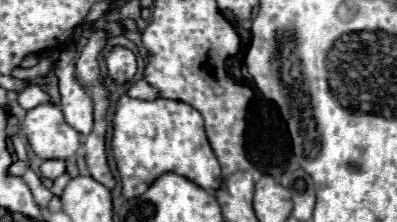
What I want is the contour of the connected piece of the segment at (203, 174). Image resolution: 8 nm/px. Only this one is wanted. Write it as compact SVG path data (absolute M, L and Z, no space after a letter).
M124 93L116 103L112 127L112 155L116 159L124 197L138 197L156 177L170 171L196 181L202 189L216 191L216 185L220 185L220 165L204 133L202 115L188 103L170 99L140 101Z

